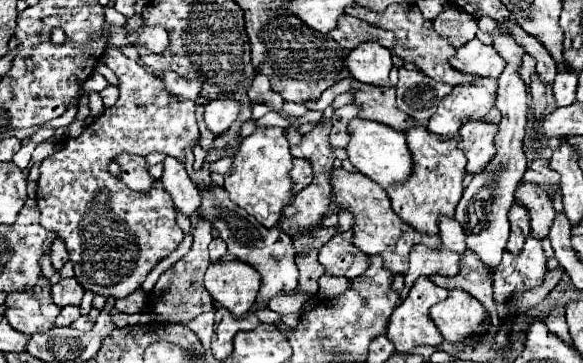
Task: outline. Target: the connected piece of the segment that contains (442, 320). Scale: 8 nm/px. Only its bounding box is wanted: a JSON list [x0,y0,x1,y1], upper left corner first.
[430,289,488,343]

